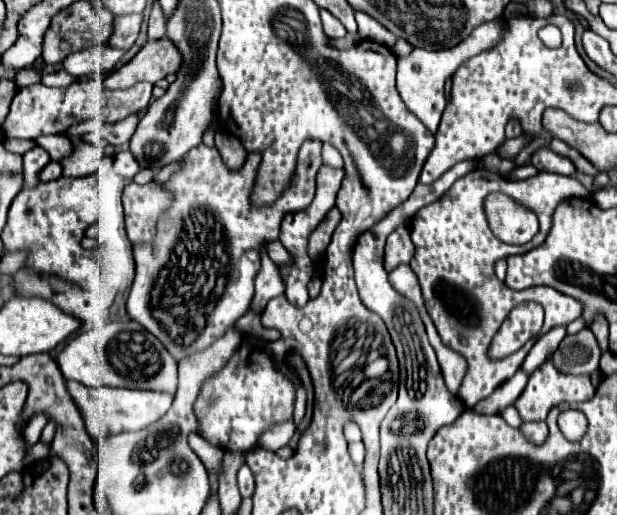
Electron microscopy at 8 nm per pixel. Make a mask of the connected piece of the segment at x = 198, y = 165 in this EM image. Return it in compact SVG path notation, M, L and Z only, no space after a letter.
M308 140L302 144L296 176L290 183L290 188L286 188L286 192L266 208L254 208L250 204L256 168L261 162L259 152L250 152L246 156L246 164L234 172L226 168L216 148L200 144L184 156L184 168L166 182L166 188L174 194L174 206L166 210L166 214L162 214L162 220L158 220L158 232L154 242L134 246L136 278L126 302L126 310L132 320L140 322L166 346L176 362L204 350L214 340L222 338L224 332L248 312L254 296L254 278L260 270L260 246L268 240L278 238L284 214L304 210L312 202L314 176L322 166L320 150L320 140Z

